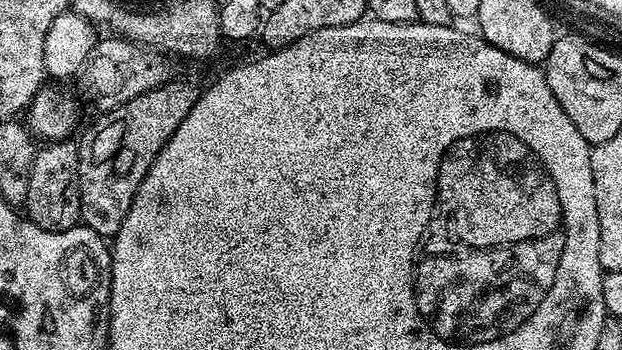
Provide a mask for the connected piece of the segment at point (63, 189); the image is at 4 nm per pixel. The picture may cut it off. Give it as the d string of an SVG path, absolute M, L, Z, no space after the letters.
M70 139L47 142L37 148L32 161L32 177L28 179L28 197L24 204L25 214L40 229L67 231L79 226L82 213L82 189L78 186L79 144Z

